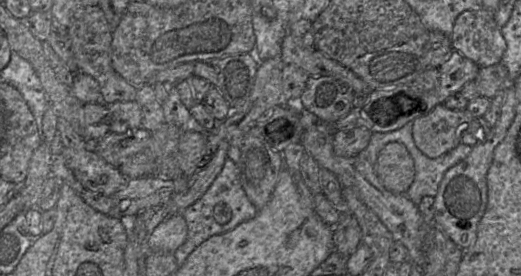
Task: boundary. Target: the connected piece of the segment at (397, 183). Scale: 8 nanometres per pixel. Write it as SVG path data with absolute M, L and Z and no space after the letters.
M389 142L374 166L381 184L390 192L405 194L415 177L414 160L404 144Z

